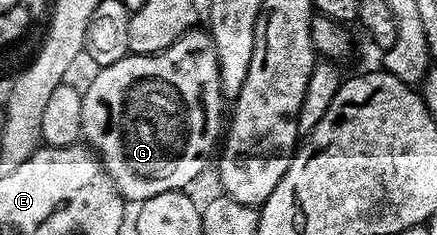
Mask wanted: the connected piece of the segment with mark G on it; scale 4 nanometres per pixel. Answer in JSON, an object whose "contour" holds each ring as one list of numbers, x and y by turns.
{"contour":[[200,29,186,31,170,48,157,54,129,54,118,60,118,64,101,66,95,71,92,83,83,87,83,141,92,147,104,171,129,203,139,204,162,192,188,188,217,153,226,122,226,99,220,87,214,40,207,29]]}

